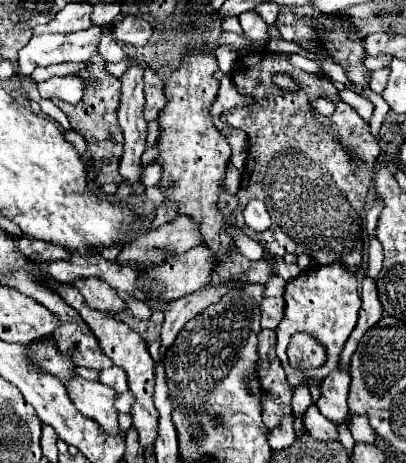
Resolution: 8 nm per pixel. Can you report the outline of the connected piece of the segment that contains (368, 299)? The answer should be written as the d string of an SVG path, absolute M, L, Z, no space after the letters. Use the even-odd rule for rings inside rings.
M364 279L362 285L362 307L360 307L360 315L358 315L358 323L352 331L352 335L348 337L344 351L340 353L340 361L338 367L340 369L350 369L350 357L358 347L358 341L362 339L362 335L382 317L382 305L378 301L378 291L376 291L376 283L370 279Z

